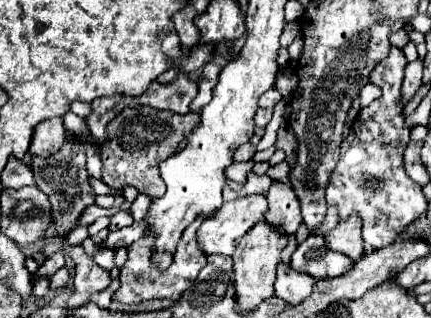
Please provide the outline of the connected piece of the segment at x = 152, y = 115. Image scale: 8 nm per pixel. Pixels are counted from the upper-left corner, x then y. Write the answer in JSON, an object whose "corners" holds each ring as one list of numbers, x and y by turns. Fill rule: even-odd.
{"corners":[[127,108,107,126,109,140,101,146,101,180,109,188,125,188,135,186,139,192,149,194,151,198,161,198,165,194,165,184,159,176,159,164,181,150,187,142,187,136,199,122,199,114,171,114,159,112,151,108]]}

